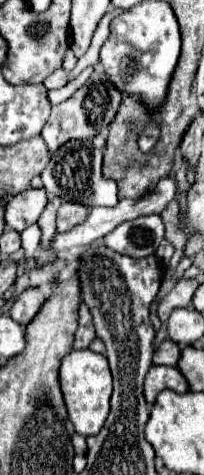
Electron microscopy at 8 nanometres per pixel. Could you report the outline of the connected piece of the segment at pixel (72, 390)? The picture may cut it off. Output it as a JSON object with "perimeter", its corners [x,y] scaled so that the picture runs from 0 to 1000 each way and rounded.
{"perimeter":[[[353,737],[314,749],[294,771],[294,813],[314,829],[314,846],[333,859],[333,876],[402,918],[480,914],[520,888],[539,863],[539,829],[549,829],[549,787],[529,775],[529,758],[510,745],[471,745],[451,737]]]}

